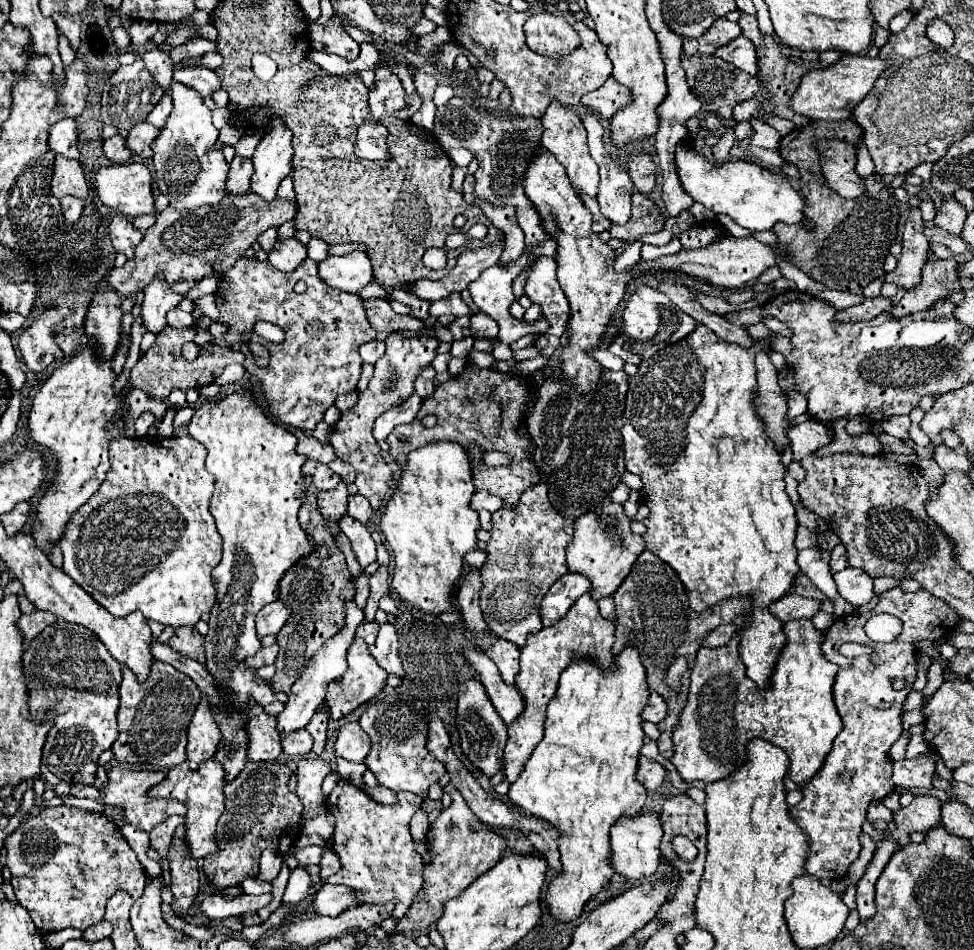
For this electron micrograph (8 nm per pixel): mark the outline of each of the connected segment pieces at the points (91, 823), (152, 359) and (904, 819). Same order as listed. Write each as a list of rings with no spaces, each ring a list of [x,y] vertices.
[[[73,806],[45,808],[13,830],[5,840],[5,848],[13,892],[19,904],[29,910],[31,920],[39,932],[57,932],[67,926],[85,930],[103,918],[105,904],[113,892],[127,890],[133,898],[137,898],[145,888],[145,870],[137,860],[137,854],[121,836],[115,822],[109,820],[103,812],[97,814]]]
[[[167,326],[155,340],[155,344],[141,356],[141,360],[135,364],[135,368],[131,370],[131,384],[135,388],[141,388],[147,396],[151,398],[159,398],[165,400],[171,390],[179,388],[179,390],[189,390],[189,388],[201,388],[207,386],[211,382],[217,380],[217,376],[223,372],[225,366],[232,363],[242,364],[245,360],[245,355],[240,351],[234,351],[229,348],[223,348],[219,344],[209,344],[199,348],[199,354],[193,362],[189,362],[181,350],[187,342],[192,342],[195,338],[195,329],[193,327],[181,328],[175,330],[171,326]]]
[[[919,794],[913,798],[913,802],[905,808],[901,808],[895,814],[895,824],[897,828],[891,832],[891,838],[899,844],[905,846],[909,844],[909,834],[919,830],[927,832],[929,828],[937,826],[941,820],[941,802],[939,798],[931,794]]]

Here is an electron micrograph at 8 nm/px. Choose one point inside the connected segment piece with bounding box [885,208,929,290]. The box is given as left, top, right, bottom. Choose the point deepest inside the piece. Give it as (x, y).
(915, 246)

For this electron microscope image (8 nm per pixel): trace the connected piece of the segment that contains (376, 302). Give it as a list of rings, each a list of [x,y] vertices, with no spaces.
[[[385,298],[363,300],[363,308],[365,308],[365,314],[367,314],[371,326],[383,334],[393,334],[399,330],[415,332],[415,330],[425,328],[425,324],[421,320],[417,320],[415,316],[401,316],[401,314],[393,312],[393,308],[389,306],[389,302]]]

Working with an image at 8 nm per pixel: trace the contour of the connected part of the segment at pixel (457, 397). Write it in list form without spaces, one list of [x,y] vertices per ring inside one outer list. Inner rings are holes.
[[[465,362],[465,368],[459,376],[453,376],[451,380],[443,382],[435,388],[433,396],[423,400],[423,406],[417,414],[417,418],[411,424],[401,424],[393,428],[393,432],[387,436],[389,454],[399,464],[407,464],[407,454],[415,450],[417,446],[425,446],[429,442],[437,440],[451,440],[463,446],[463,450],[469,454],[469,446],[477,444],[481,450],[481,458],[489,452],[503,452],[511,458],[511,464],[507,466],[489,466],[481,460],[481,464],[471,464],[473,468],[473,484],[475,490],[491,492],[499,498],[503,498],[503,508],[517,508],[521,494],[543,480],[541,472],[531,460],[529,446],[533,440],[529,436],[523,436],[519,430],[525,428],[525,418],[533,410],[533,404],[537,400],[535,388],[529,384],[527,376],[519,376],[513,372],[499,372],[495,368],[479,368],[473,362]],[[425,414],[435,414],[439,418],[437,426],[427,430],[421,424],[421,418]]]

